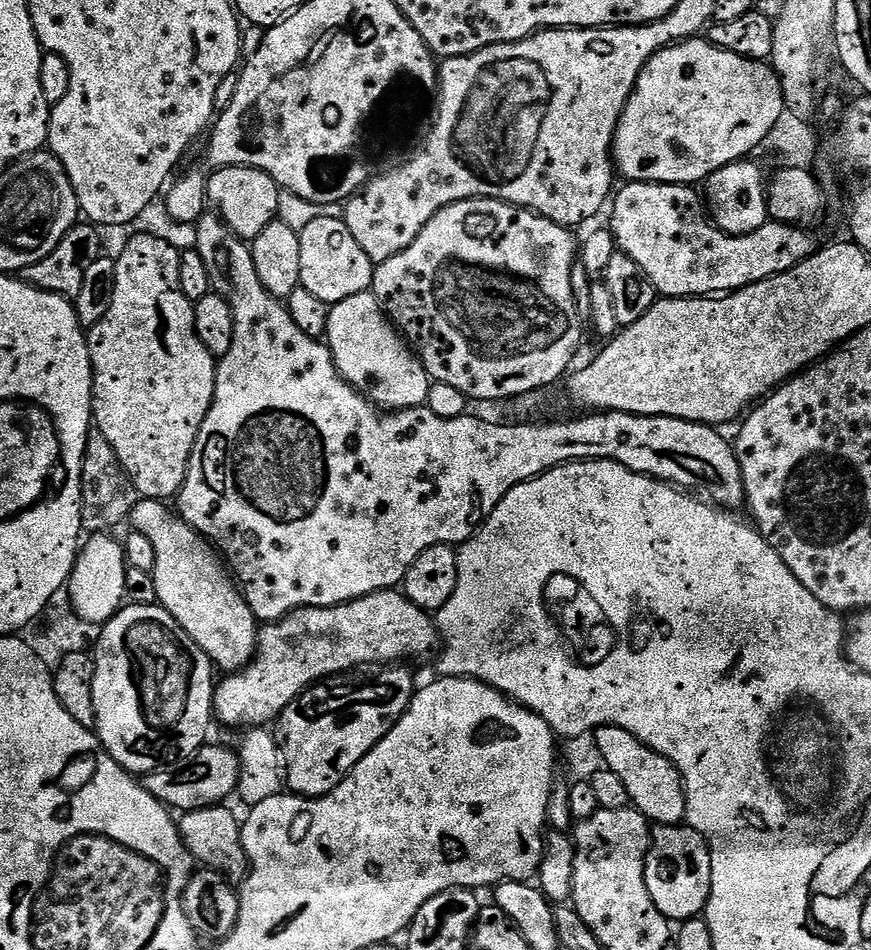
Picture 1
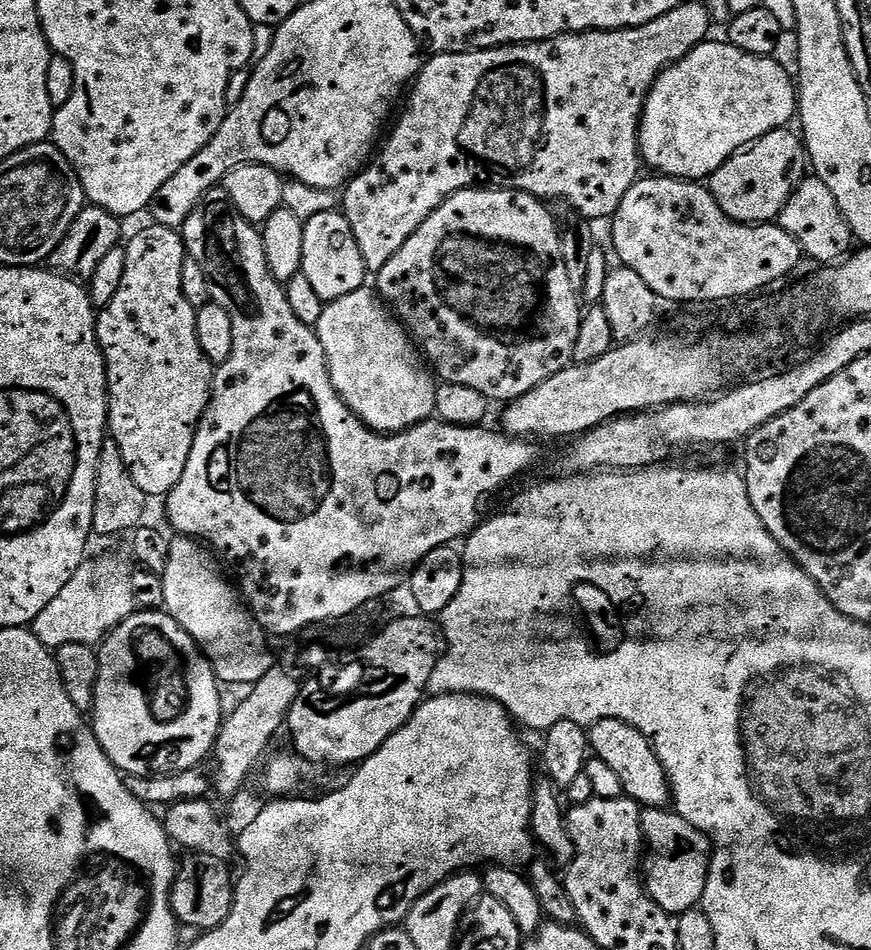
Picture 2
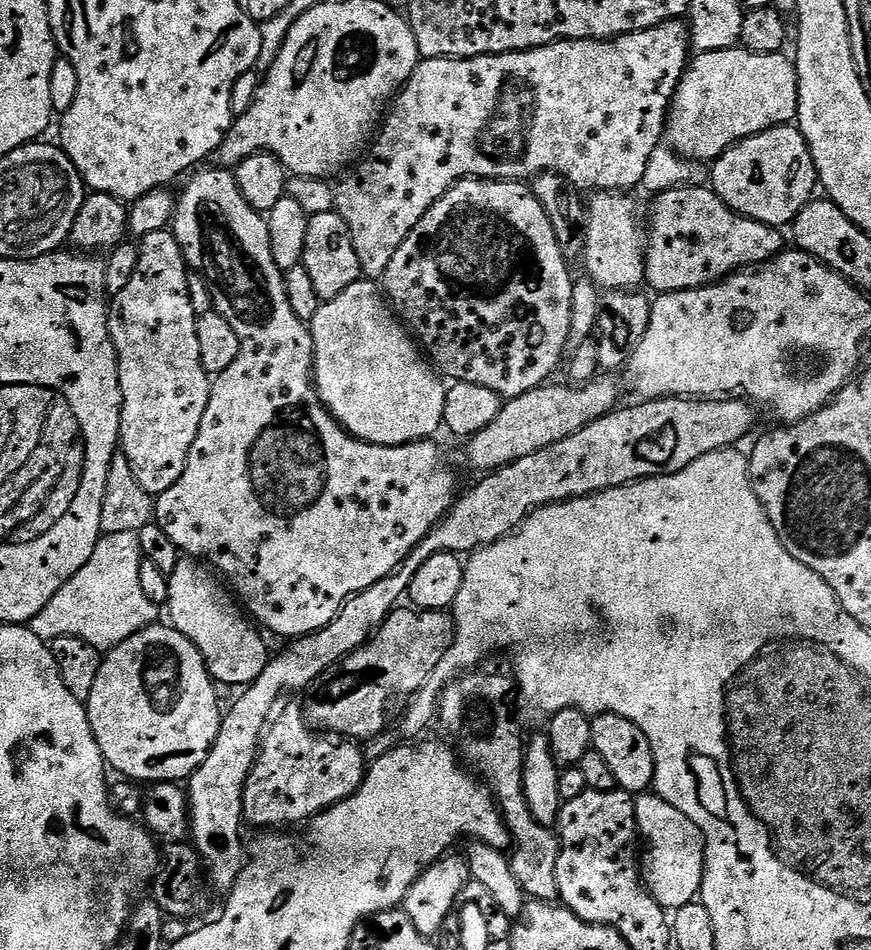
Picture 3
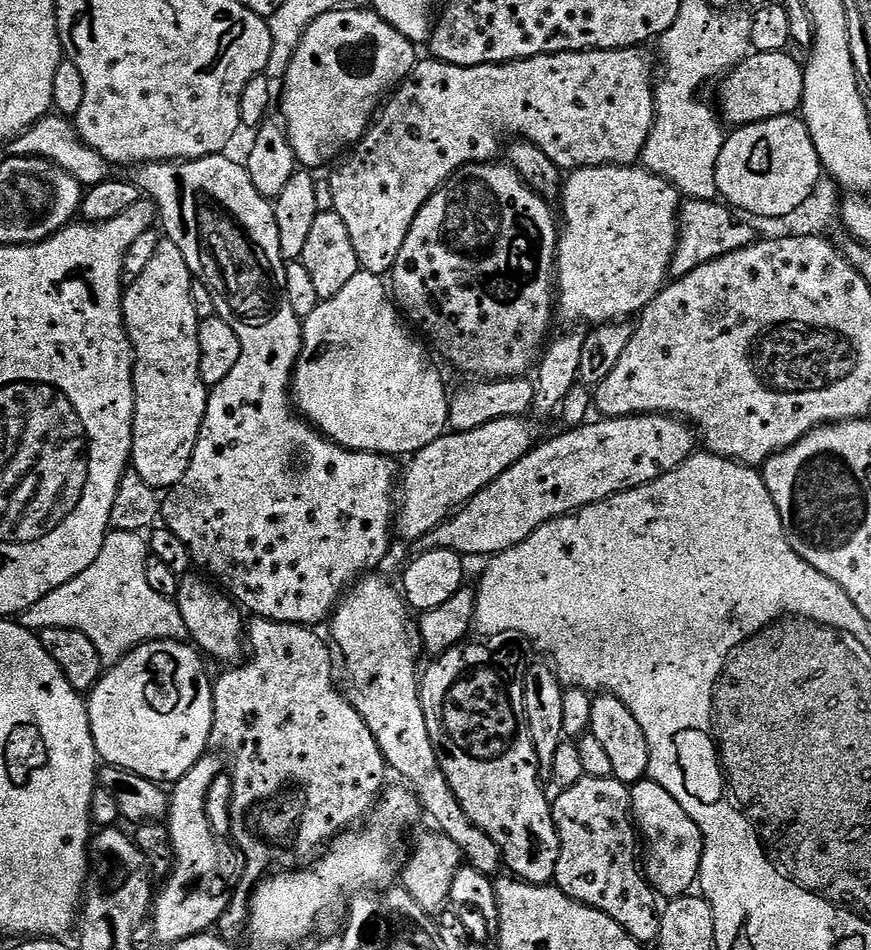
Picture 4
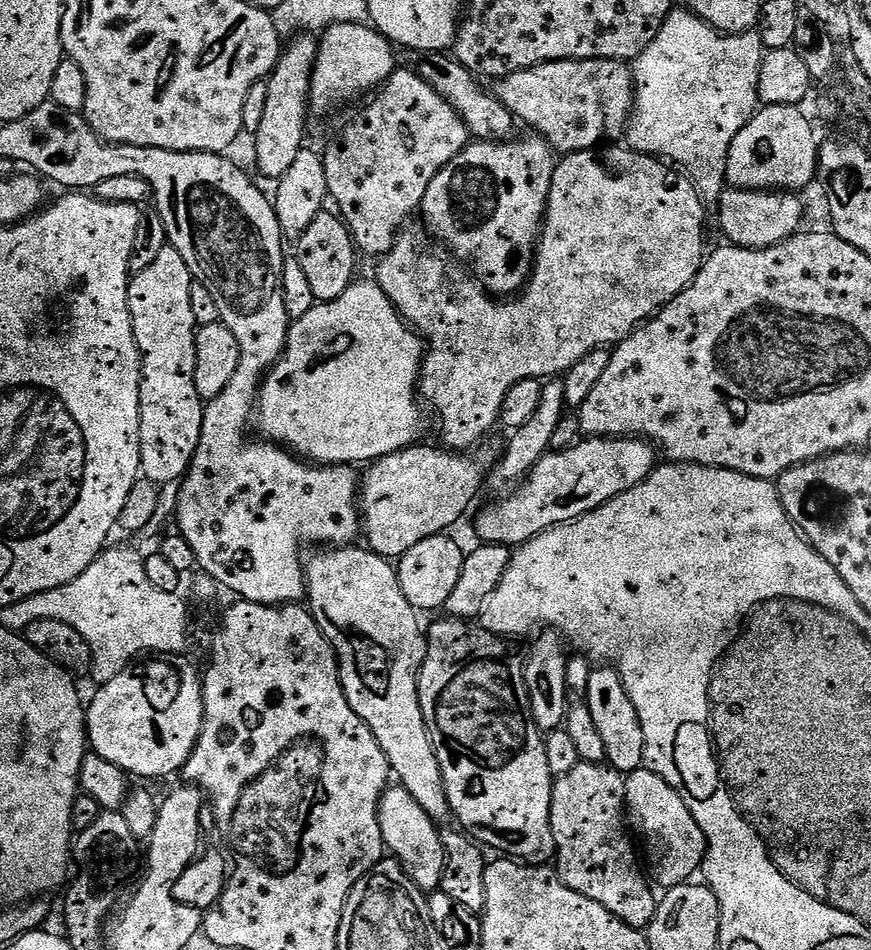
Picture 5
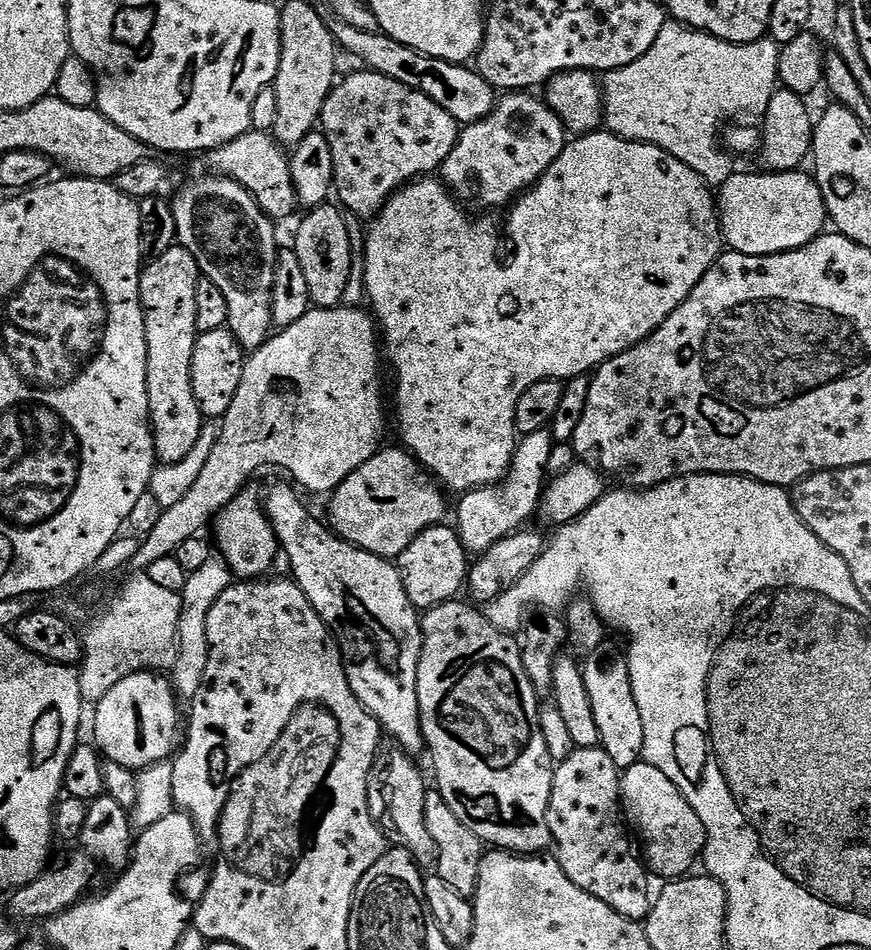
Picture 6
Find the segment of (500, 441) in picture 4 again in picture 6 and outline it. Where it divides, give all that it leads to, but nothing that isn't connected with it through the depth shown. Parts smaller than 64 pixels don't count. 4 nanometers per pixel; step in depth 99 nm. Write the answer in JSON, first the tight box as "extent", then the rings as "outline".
{"extent":[327,447,444,558],"outline":[[[385,447],[371,456],[365,464],[358,466],[354,474],[350,474],[331,493],[328,504],[327,523],[333,532],[347,544],[358,546],[375,556],[398,558],[418,534],[441,523],[444,517],[444,496],[441,487],[416,462],[416,457],[403,447]]]}

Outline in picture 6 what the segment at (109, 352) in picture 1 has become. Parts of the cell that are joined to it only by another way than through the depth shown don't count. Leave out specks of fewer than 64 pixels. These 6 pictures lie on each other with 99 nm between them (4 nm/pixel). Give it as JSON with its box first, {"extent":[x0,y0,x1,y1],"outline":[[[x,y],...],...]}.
{"extent":[140,246,206,464],"outline":[[[179,246],[166,250],[162,258],[151,261],[140,274],[148,351],[148,414],[160,464],[182,462],[182,458],[194,450],[194,442],[198,442],[206,428],[206,417],[200,413],[192,385],[192,359],[198,335],[194,290],[198,290],[200,279],[194,254]]]}

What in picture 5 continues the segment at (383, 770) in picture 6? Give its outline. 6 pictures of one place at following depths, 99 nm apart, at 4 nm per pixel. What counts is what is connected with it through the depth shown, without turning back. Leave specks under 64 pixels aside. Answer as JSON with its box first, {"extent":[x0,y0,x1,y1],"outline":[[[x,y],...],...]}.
{"extent":[378,786,444,894],"outline":[[[389,786],[384,789],[384,792],[380,796],[378,822],[382,830],[385,849],[387,849],[395,859],[400,861],[401,866],[404,868],[404,873],[409,876],[424,893],[431,894],[437,891],[442,882],[442,874],[444,873],[444,837],[441,829],[438,827],[437,821],[432,820],[430,814],[426,814],[426,810],[422,810],[422,806],[418,806],[418,802],[414,800],[406,789],[399,786]]]}

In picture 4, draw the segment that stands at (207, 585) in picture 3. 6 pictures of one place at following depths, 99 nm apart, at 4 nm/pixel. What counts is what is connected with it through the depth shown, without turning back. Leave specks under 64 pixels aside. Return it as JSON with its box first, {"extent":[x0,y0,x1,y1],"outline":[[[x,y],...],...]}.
{"extent":[174,574,246,662],"outline":[[[195,574],[183,577],[174,597],[178,610],[182,614],[182,622],[186,624],[191,643],[205,657],[213,656],[216,660],[232,660],[228,662],[239,661],[246,652],[246,620],[240,617],[241,609],[231,596],[221,591],[215,583],[204,580],[199,580]]]}

